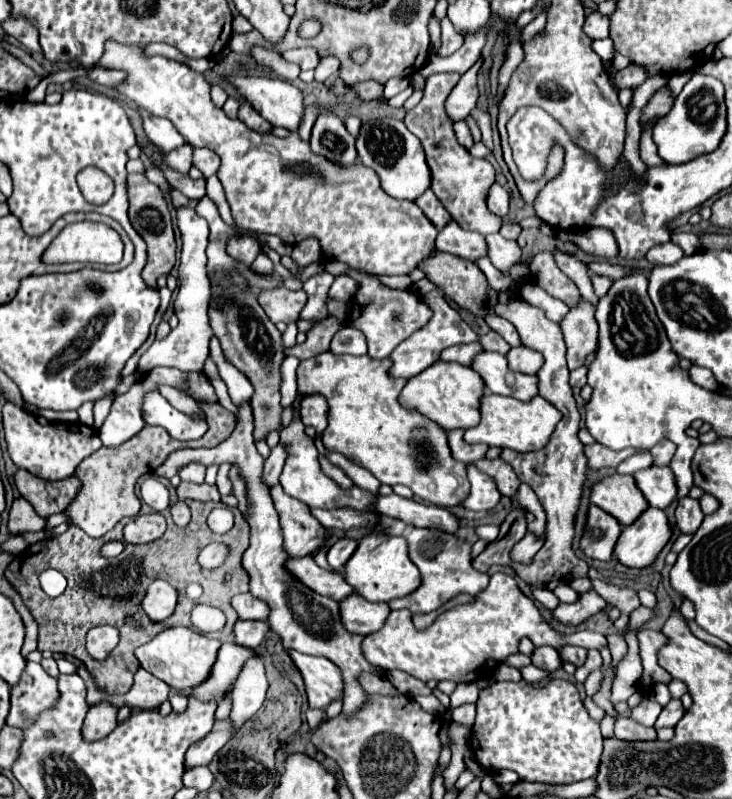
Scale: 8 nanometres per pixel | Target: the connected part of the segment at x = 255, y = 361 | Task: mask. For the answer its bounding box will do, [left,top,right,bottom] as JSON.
[210,291,284,441]

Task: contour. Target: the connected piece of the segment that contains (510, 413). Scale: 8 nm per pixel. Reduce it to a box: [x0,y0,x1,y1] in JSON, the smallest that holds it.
[464,393,562,451]

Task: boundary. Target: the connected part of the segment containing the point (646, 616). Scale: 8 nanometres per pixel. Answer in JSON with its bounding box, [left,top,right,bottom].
[626,607,654,633]

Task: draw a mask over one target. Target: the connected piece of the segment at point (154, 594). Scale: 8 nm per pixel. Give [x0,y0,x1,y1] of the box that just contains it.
[142,579,178,621]

